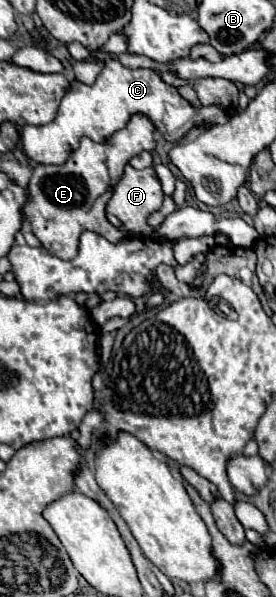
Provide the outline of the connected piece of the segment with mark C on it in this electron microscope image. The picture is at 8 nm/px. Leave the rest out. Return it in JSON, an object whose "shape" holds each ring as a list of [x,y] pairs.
{"shape":[[[108,60],[92,86],[72,80],[70,90],[64,94],[58,114],[52,122],[42,124],[42,126],[32,126],[32,124],[24,126],[22,148],[38,164],[46,164],[46,166],[48,164],[66,164],[68,156],[78,148],[78,142],[82,136],[88,136],[94,142],[104,142],[116,130],[124,128],[130,114],[134,114],[134,112],[146,114],[156,124],[156,132],[171,143],[178,142],[196,125],[202,129],[208,124],[224,124],[228,118],[228,114],[218,106],[202,106],[200,110],[194,112],[194,116],[180,130],[170,134],[168,126],[164,122],[166,104],[170,104],[170,102],[174,106],[188,106],[188,102],[178,94],[178,90],[174,86],[168,86],[160,78],[158,72],[146,70],[146,68],[130,70],[130,68],[122,66],[120,60]]]}

